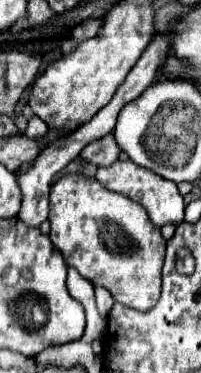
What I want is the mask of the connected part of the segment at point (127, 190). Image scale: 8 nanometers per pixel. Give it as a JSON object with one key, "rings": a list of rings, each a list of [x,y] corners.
{"rings":[[[116,161],[110,167],[100,167],[96,173],[96,179],[110,191],[118,191],[132,201],[138,201],[142,207],[146,207],[150,221],[156,227],[162,227],[166,223],[180,223],[184,219],[184,201],[182,195],[176,189],[176,183],[132,163],[132,161]]]}

